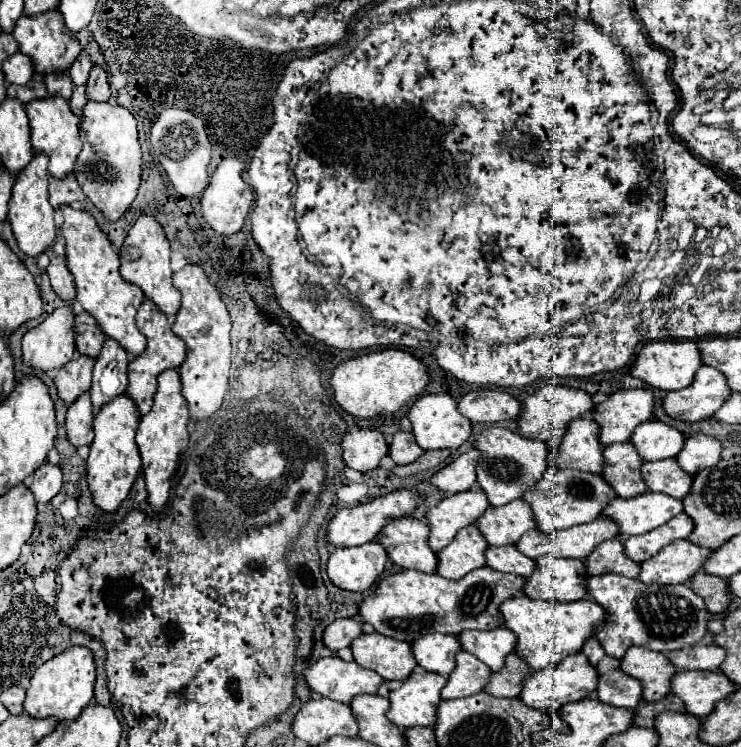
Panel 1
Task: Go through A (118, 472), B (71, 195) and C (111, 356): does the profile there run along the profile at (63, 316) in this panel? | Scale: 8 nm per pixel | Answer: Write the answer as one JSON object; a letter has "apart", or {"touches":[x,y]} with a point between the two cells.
{"A":"apart","B":"apart","C":"apart"}

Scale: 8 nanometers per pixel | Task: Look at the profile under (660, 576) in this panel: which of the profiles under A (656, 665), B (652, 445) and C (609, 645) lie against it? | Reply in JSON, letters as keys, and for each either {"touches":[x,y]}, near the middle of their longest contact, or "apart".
{"A":"apart","B":"apart","C":{"touches":[660,584]}}

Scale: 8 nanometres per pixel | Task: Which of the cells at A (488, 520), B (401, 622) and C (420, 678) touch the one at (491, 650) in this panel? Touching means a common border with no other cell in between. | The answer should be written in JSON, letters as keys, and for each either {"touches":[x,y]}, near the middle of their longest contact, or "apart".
{"A":"apart","B":{"touches":[479,629]},"C":"apart"}

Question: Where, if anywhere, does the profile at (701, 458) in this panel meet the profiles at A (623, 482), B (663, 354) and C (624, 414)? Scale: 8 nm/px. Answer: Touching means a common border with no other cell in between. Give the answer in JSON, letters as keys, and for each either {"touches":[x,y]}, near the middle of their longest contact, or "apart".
{"A":"apart","B":"apart","C":"apart"}

